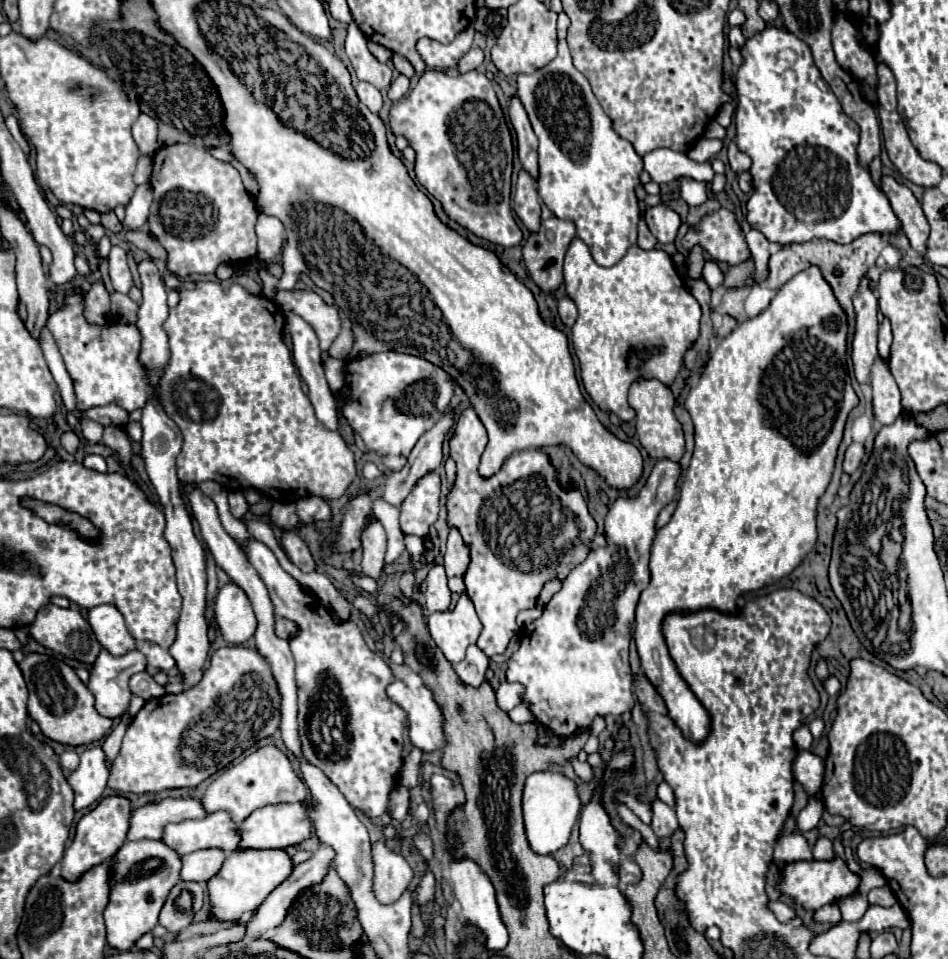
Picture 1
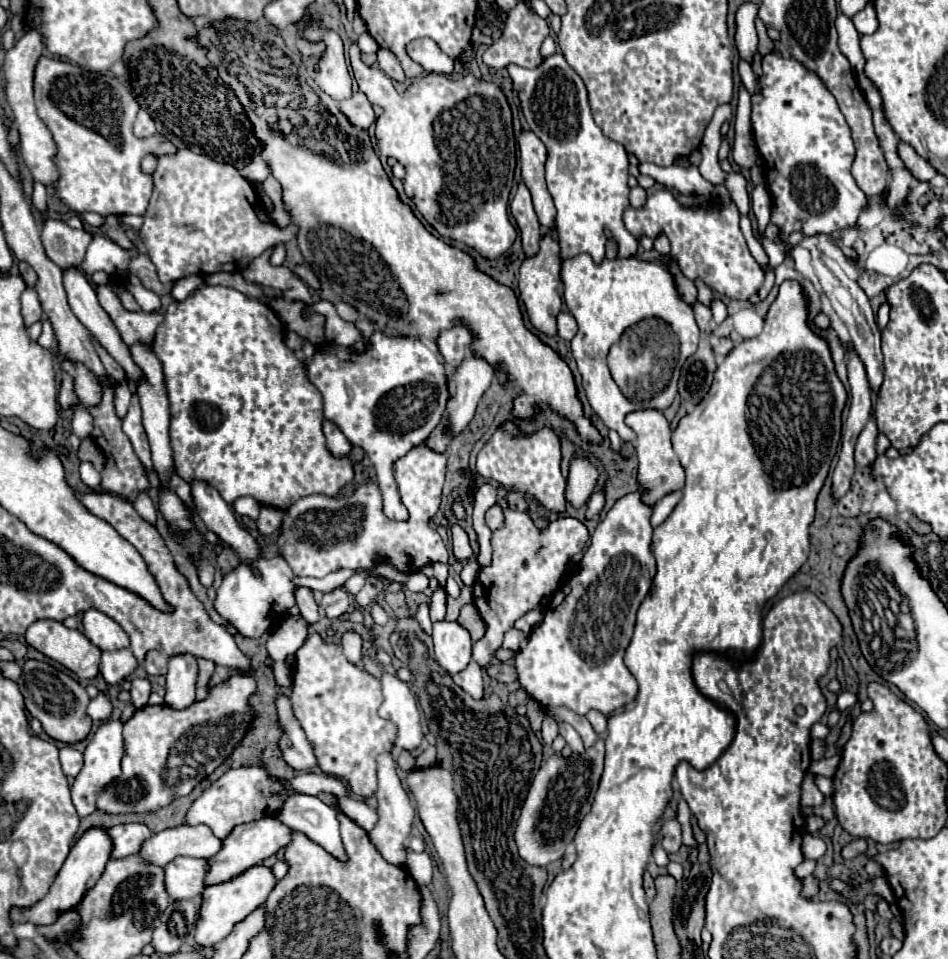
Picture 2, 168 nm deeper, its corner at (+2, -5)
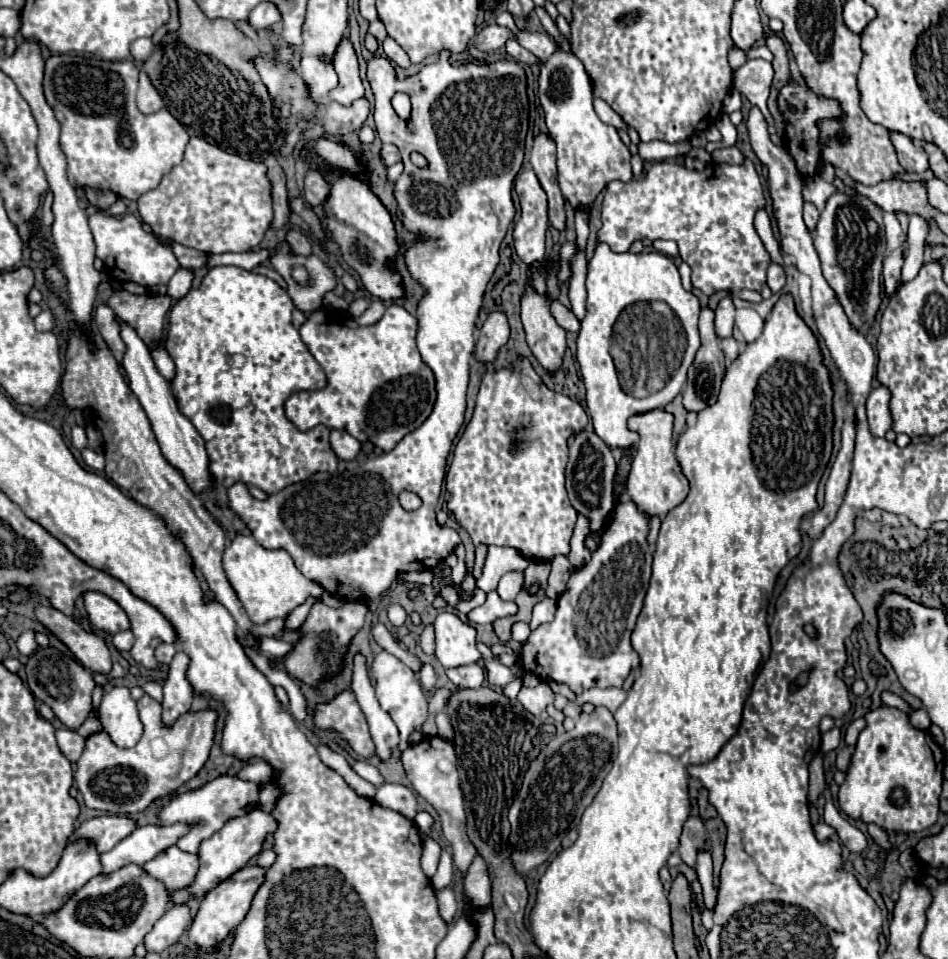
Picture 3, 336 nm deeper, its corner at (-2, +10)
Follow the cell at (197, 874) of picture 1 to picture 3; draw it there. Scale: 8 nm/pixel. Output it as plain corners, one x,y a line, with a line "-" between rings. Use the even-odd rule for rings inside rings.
170,846
164,852
160,852
156,858
146,862
142,868
156,880
160,880
166,890
178,890
186,888
194,882
194,876
198,872
198,856
182,852
178,846

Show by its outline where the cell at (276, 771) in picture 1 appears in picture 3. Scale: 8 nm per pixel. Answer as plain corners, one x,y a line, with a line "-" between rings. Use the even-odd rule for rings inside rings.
220,776
220,778
204,784
198,790
190,790
190,792
176,796
168,806
164,806
160,810
158,824
160,826
170,826
176,822
186,824
190,830
186,836
182,836
176,842
176,846
184,852
196,854
200,842
204,838
210,838
214,832
218,832
230,818
244,816
250,810
254,810
258,806
258,792
260,792
260,786
254,782
246,782
246,780
240,780
236,776

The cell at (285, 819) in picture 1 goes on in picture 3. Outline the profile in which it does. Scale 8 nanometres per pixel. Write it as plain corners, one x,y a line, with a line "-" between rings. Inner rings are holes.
254,808
246,816
228,820
222,830
218,830
208,840
202,840
200,850
198,850
200,870
198,870
198,874
194,878
194,884
190,884
188,888
170,892
170,900
174,904
188,904
192,898
202,898
206,892
216,888
222,880
230,878
234,872
244,868
248,864
248,860
262,850
262,842
264,842
266,834
272,834
274,830
276,830
276,820
270,814
262,812
260,808

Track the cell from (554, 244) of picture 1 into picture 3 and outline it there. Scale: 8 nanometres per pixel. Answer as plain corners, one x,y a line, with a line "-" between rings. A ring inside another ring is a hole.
526,286
522,296
522,324
534,358
548,374
554,374
562,366
566,330
560,328
552,318
546,298
534,292
530,286

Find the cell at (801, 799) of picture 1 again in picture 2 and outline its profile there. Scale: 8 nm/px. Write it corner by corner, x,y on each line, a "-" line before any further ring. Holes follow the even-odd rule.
808,773
802,781
802,807
820,807
824,803
824,795
820,793
820,789
814,785
812,775

